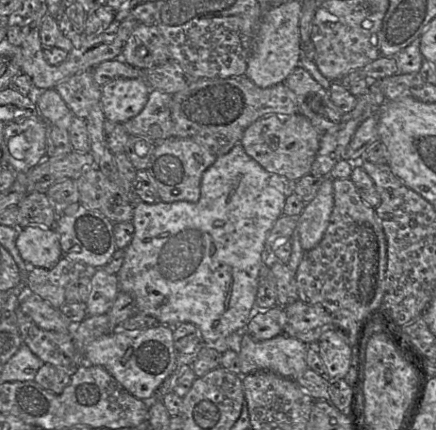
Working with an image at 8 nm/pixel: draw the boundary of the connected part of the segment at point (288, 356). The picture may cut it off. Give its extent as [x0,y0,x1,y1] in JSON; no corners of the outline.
[239,331,308,380]

